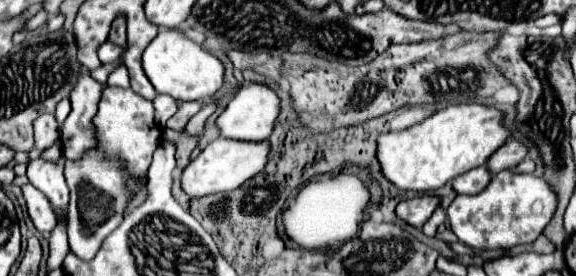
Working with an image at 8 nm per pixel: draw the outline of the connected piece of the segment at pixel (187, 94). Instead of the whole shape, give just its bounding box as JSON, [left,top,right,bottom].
[142,28,224,100]

